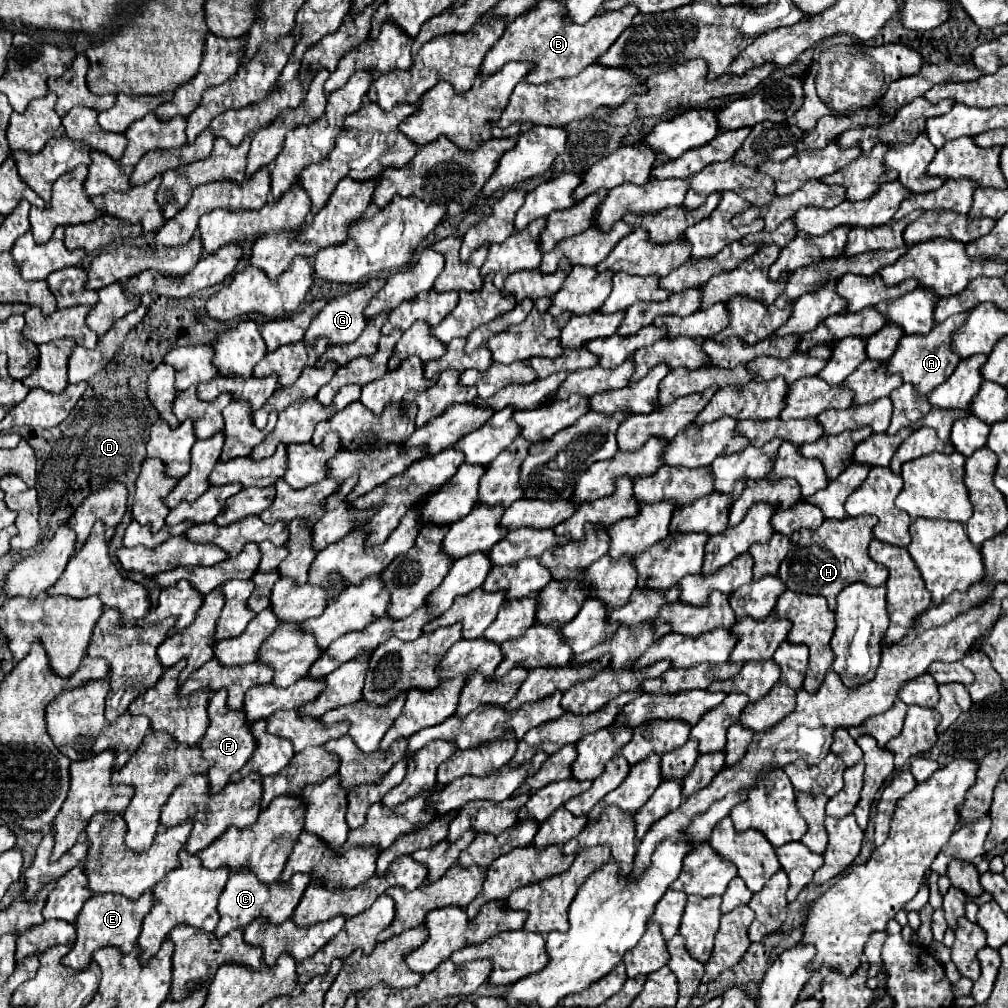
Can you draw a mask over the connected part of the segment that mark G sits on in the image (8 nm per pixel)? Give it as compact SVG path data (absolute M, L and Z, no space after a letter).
M359 288L331 300L307 328L305 342L309 346L315 346L321 336L329 338L329 344L353 342L367 324L363 316L367 304L367 288Z

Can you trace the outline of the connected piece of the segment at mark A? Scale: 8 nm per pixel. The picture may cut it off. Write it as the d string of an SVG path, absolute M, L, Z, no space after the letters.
M955 314L951 318L947 318L945 322L937 324L927 336L903 336L899 340L899 346L893 354L893 358L887 362L887 374L901 374L903 382L913 384L917 394L927 396L933 388L937 388L939 384L943 384L955 370L955 366L959 364L959 356L951 352L949 348L949 336L951 332L955 332L957 326L961 326L961 322L967 318L967 314Z

